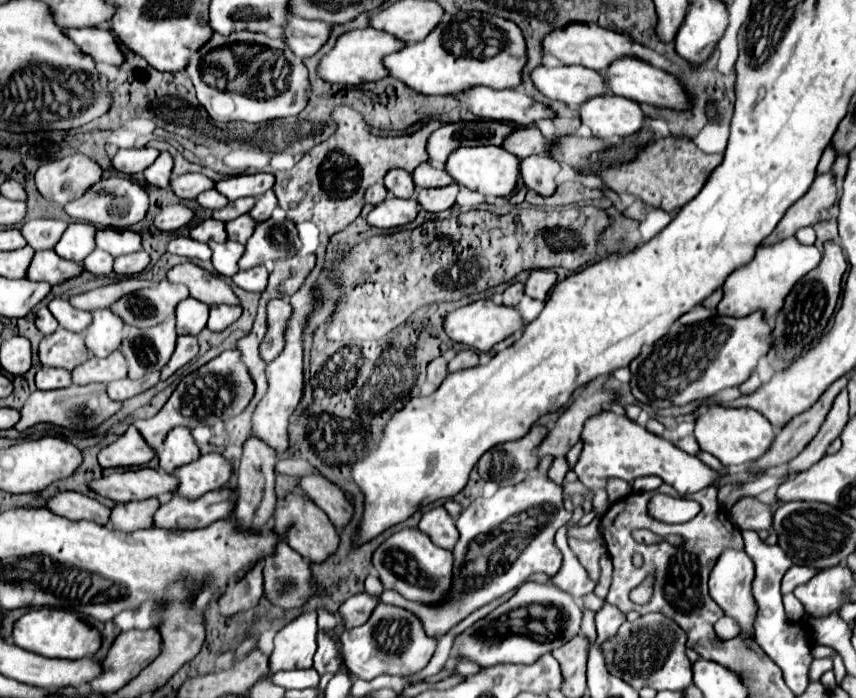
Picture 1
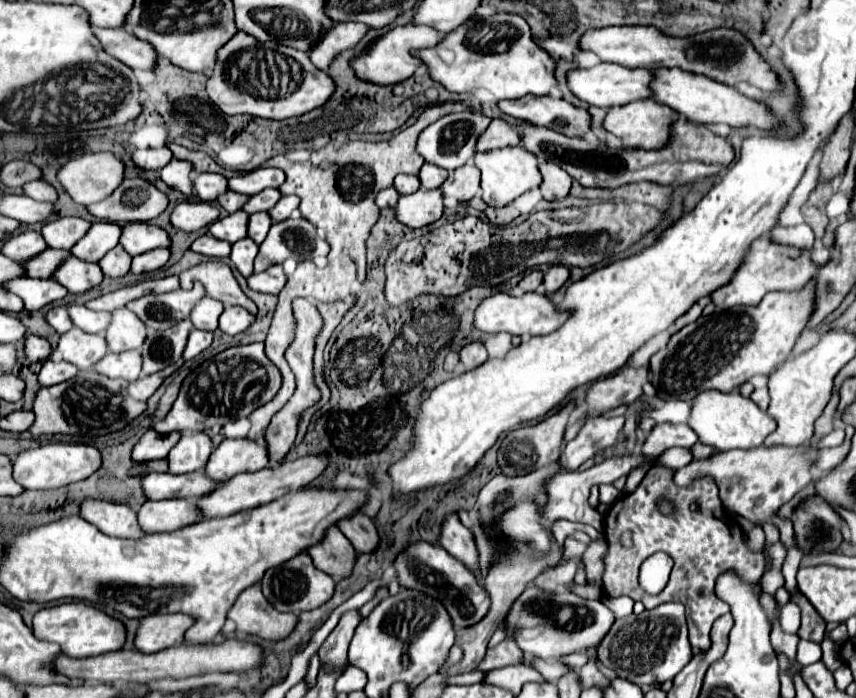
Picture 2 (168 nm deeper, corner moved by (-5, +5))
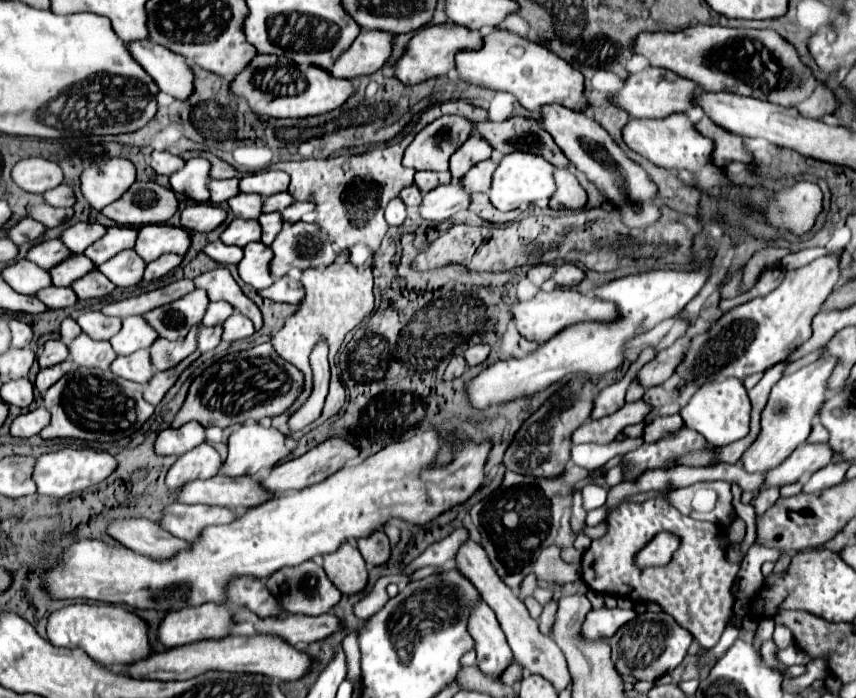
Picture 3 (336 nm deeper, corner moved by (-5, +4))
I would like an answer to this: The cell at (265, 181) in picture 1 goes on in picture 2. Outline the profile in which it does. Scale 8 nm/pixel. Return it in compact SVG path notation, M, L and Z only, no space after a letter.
M254 169L244 175L236 175L228 179L228 187L236 193L244 195L256 195L258 191L264 191L268 187L280 187L284 183L284 173L280 169Z

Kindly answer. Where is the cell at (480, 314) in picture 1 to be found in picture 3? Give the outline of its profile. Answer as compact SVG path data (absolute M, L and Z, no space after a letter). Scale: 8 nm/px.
M556 288L552 292L538 292L532 300L528 302L516 302L510 310L510 316L516 320L518 332L532 342L546 342L560 330L564 330L568 324L576 324L582 320L614 320L616 318L616 308L612 302L604 302L598 298L584 296L576 290L566 290L566 288Z

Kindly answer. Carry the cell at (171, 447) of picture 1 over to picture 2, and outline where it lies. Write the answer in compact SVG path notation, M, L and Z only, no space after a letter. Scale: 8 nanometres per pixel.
M184 433L168 455L170 473L180 475L204 469L212 449L212 441L206 433Z

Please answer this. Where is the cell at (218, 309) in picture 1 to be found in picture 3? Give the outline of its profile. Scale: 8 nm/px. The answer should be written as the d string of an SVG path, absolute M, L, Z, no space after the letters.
M238 310L230 316L230 320L226 320L224 324L224 334L222 334L222 340L226 342L234 342L234 340L240 340L240 338L248 338L254 334L254 326L252 322L242 316Z

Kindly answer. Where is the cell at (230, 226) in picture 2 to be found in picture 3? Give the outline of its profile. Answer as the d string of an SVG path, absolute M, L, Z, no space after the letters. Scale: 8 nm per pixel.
M232 220L220 234L220 240L224 244L234 244L244 248L250 242L260 240L260 224L258 220Z

